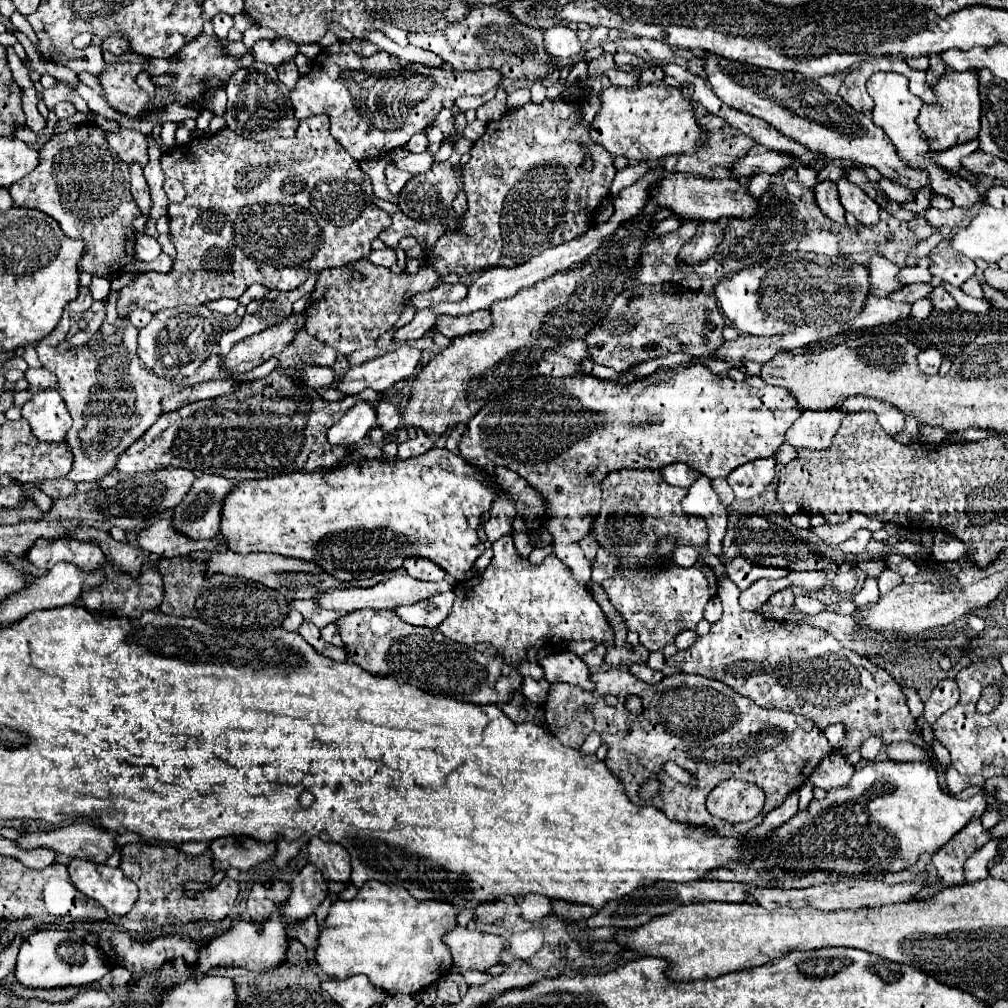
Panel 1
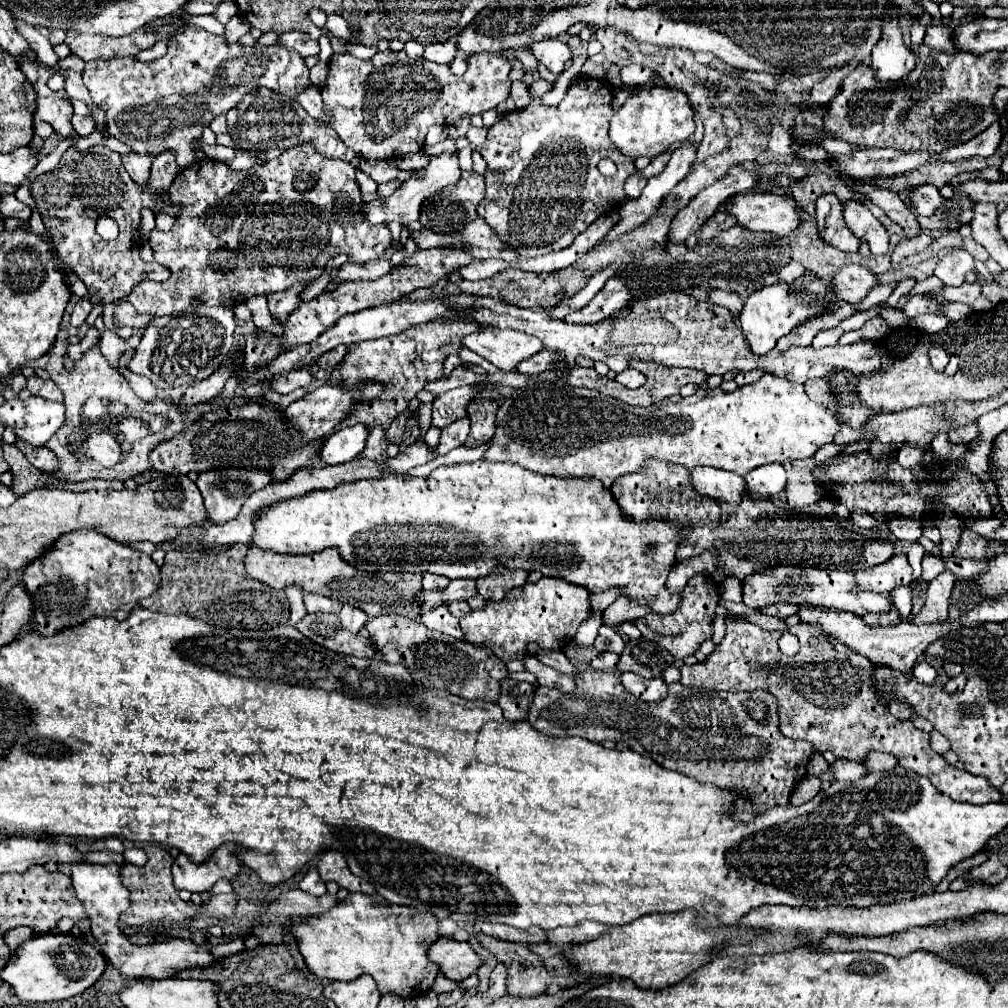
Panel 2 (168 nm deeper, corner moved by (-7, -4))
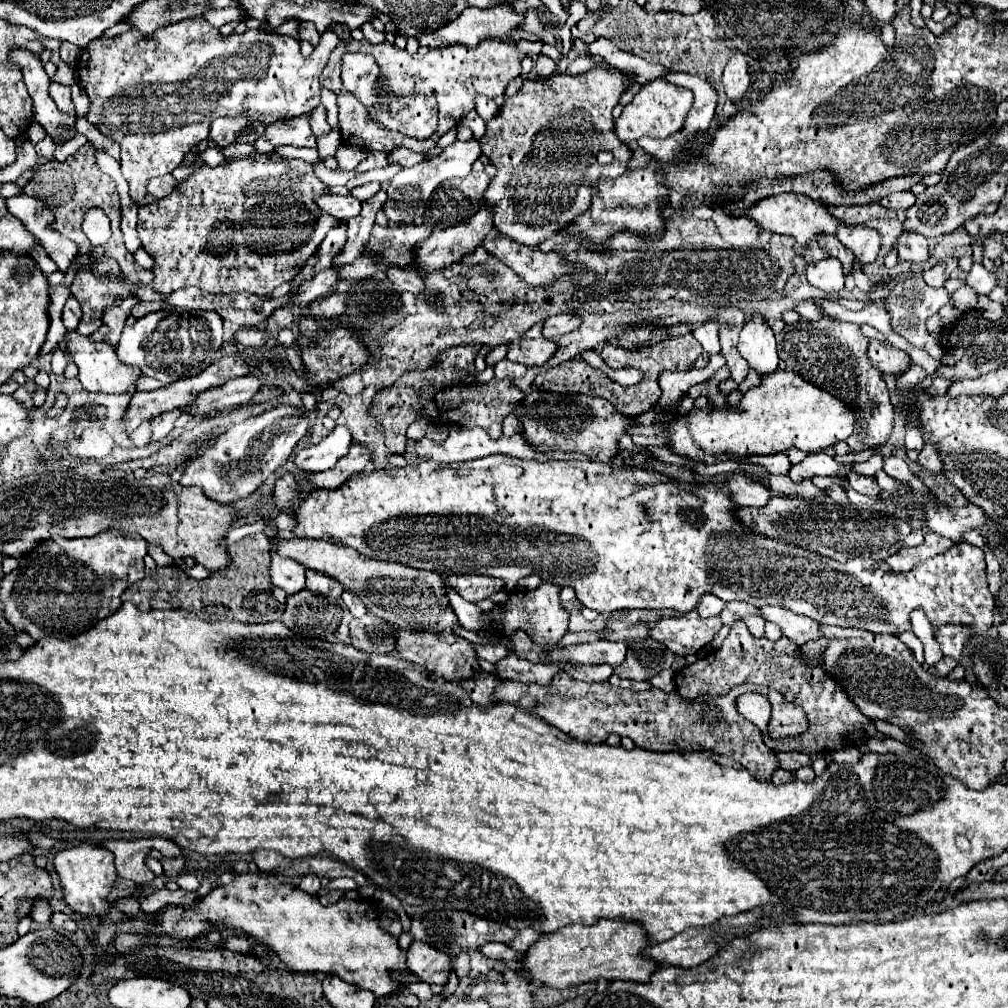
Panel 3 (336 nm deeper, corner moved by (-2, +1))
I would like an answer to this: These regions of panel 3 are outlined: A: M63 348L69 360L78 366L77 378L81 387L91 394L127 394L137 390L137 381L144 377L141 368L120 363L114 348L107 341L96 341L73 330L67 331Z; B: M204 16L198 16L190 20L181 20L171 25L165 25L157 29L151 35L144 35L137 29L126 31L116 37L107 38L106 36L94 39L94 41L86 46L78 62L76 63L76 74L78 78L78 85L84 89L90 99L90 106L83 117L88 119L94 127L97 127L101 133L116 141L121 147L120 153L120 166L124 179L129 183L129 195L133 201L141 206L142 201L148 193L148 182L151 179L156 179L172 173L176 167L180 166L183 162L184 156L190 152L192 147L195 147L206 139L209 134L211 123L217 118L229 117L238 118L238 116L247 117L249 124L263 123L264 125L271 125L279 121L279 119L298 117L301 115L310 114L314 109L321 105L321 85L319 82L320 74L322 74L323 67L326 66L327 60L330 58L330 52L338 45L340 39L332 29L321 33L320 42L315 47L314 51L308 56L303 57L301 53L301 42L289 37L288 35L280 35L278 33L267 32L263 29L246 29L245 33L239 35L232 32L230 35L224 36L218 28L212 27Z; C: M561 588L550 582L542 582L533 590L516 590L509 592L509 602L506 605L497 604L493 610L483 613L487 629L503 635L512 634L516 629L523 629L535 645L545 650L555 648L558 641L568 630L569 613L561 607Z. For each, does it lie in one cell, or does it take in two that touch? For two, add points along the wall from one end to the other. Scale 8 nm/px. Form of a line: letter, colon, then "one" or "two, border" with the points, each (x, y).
A: one
B: one
C: one

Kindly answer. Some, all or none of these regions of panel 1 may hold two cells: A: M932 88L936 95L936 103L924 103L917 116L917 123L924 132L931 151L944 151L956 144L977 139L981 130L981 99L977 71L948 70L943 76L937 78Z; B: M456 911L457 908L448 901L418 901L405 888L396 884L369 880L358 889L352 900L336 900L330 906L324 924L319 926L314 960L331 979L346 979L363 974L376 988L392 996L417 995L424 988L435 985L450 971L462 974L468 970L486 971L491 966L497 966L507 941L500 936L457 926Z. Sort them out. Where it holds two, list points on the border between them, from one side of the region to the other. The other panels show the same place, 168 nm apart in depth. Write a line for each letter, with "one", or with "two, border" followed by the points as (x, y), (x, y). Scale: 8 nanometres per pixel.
A: one
B: two, border (456, 926), (442, 935), (443, 943), (451, 955), (451, 970)

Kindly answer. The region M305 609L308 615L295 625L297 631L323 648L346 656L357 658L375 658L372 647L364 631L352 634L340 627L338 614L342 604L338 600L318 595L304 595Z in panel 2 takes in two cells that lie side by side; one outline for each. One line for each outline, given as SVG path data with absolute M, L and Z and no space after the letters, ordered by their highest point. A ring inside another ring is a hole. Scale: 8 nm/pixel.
M304 595L304 604L308 614L338 615L342 609L342 604L338 600L318 595Z
M308 614L295 625L297 631L323 648L346 656L357 658L375 658L376 650L372 647L364 631L352 634L340 627L340 620L335 614Z

